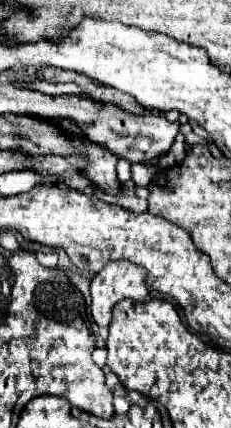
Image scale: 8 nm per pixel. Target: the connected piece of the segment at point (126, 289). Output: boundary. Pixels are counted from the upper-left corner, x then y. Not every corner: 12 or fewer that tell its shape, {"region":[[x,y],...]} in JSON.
{"region":[[108,263],[90,285],[92,317],[108,327],[122,299],[144,301],[146,271]]}

